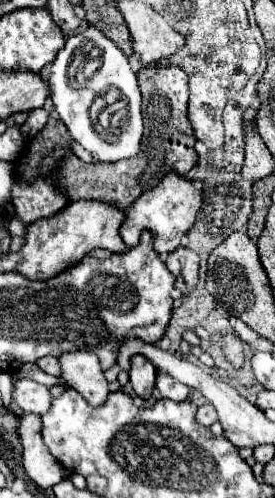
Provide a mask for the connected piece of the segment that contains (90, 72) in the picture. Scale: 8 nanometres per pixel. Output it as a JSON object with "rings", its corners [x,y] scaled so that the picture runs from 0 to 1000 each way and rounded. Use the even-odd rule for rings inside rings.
{"rings":[[[324,50],[295,66],[273,66],[244,74],[236,98],[207,106],[193,135],[185,135],[185,199],[200,207],[200,223],[215,227],[222,243],[244,251],[258,275],[302,291],[353,323],[425,323],[425,319],[469,319],[498,311],[513,267],[520,267],[520,239],[513,239],[513,187],[498,175],[498,155],[476,143],[462,110],[411,86],[396,74],[382,74],[360,58]],[[389,187],[433,187],[440,199],[462,207],[462,227],[440,235],[462,235],[440,251],[440,267],[411,275],[404,283],[375,279],[331,243],[324,219],[353,195],[382,195]]]}

